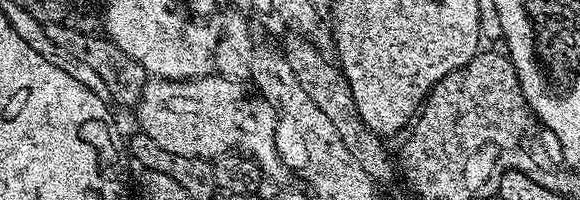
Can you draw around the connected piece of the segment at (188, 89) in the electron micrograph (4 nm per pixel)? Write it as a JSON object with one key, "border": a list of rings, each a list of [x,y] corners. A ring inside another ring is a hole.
{"border":[[[218,73],[200,79],[148,78],[137,114],[138,130],[169,153],[215,161],[230,156],[230,151],[240,151],[240,156],[250,157],[264,168],[277,163],[274,111],[265,97],[238,79],[226,79]]]}

